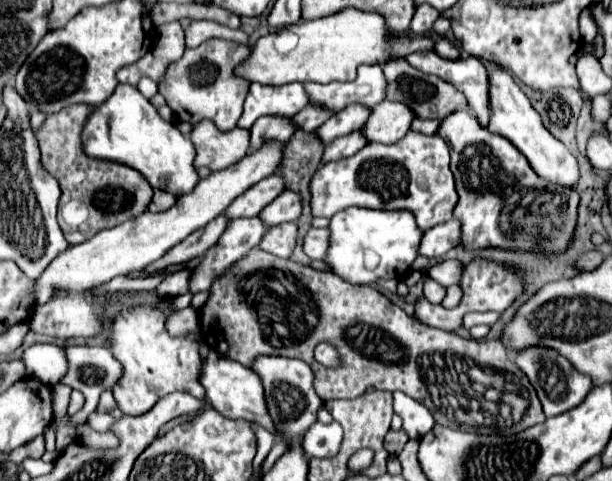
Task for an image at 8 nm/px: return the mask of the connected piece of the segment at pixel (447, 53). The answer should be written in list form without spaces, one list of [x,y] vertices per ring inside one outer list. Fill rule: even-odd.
[[[442,37],[442,39],[436,41],[436,53],[440,57],[444,57],[444,59],[458,59],[460,57],[460,51],[446,37]]]

